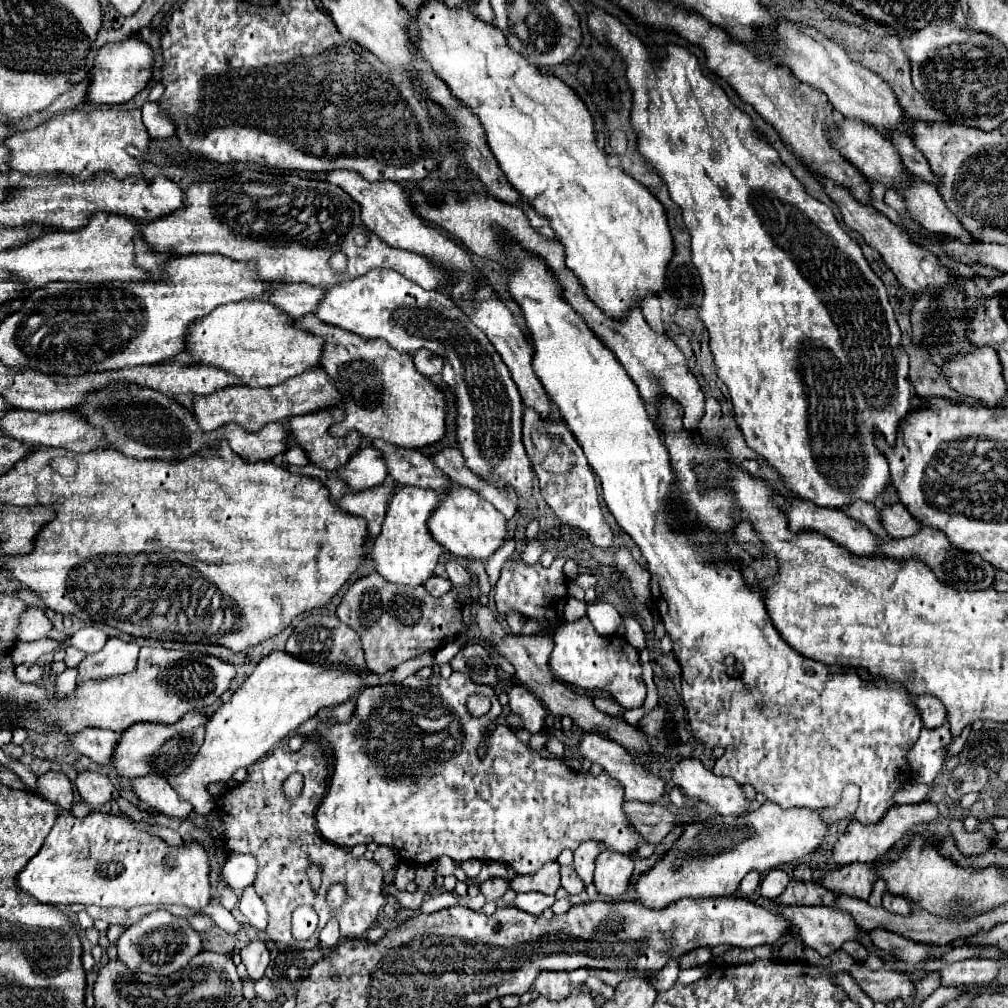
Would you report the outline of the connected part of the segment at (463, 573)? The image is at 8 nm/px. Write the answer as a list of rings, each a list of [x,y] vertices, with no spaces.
[[[449,560],[445,564],[447,568],[447,574],[449,574],[449,580],[453,586],[467,586],[471,582],[471,574],[469,570],[459,562],[459,560]]]

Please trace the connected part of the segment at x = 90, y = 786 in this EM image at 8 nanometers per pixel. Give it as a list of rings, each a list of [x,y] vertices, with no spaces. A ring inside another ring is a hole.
[[[81,772],[75,780],[75,786],[77,786],[81,798],[91,808],[103,806],[119,796],[113,782],[105,774],[99,774],[99,772]]]

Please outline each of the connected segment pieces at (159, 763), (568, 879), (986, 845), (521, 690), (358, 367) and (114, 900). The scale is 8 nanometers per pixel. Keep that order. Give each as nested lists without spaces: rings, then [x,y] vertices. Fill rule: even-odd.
[[[187,712],[183,720],[177,720],[175,724],[133,724],[129,730],[121,734],[121,740],[115,748],[113,756],[113,768],[119,776],[125,778],[139,778],[145,774],[161,774],[163,778],[177,776],[191,764],[191,758],[199,752],[203,738],[205,738],[205,724],[209,716],[205,712]]]
[[[567,866],[561,868],[561,884],[563,884],[563,888],[565,888],[571,896],[577,896],[577,894],[581,894],[581,892],[585,890],[583,880],[575,874],[573,868],[567,868]]]
[[[951,820],[949,824],[949,832],[955,836],[959,850],[965,856],[977,856],[977,854],[985,854],[991,848],[991,840],[979,832],[965,832],[963,822],[961,820]]]
[[[511,684],[507,688],[507,694],[509,694],[509,706],[515,714],[523,718],[525,730],[529,730],[531,734],[541,732],[547,718],[547,710],[543,708],[541,700],[523,684]]]
[[[313,314],[299,318],[297,324],[299,328],[325,338],[323,370],[343,396],[347,418],[341,424],[331,426],[331,436],[341,438],[347,436],[347,432],[357,430],[371,440],[381,438],[403,448],[427,448],[443,440],[447,418],[445,394],[435,382],[415,370],[409,354],[395,352],[385,340],[363,340],[341,328],[327,326]]]
[[[59,810],[57,814],[57,822],[55,826],[51,828],[49,836],[45,838],[45,844],[41,846],[39,854],[33,856],[29,860],[29,864],[25,866],[25,870],[19,874],[17,878],[19,886],[23,892],[35,896],[39,902],[43,904],[53,904],[53,906],[67,906],[67,904],[97,904],[97,906],[119,906],[119,908],[133,908],[133,906],[145,906],[145,904],[183,904],[183,906],[189,906],[193,910],[199,910],[203,906],[209,904],[209,864],[207,864],[207,852],[203,850],[201,844],[193,842],[193,844],[187,844],[187,846],[169,846],[167,842],[163,842],[159,836],[151,834],[151,832],[143,832],[139,828],[135,828],[129,818],[123,818],[123,816],[115,816],[115,814],[107,814],[107,812],[99,812],[99,810],[93,810],[89,812],[85,818],[75,818],[69,810]]]

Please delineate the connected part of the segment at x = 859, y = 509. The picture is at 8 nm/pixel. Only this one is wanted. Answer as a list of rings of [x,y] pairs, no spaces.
[[[855,502],[851,506],[845,508],[845,514],[851,516],[853,520],[865,524],[871,532],[875,532],[875,536],[879,536],[881,540],[889,540],[885,528],[879,524],[879,510],[873,504],[867,502]]]

